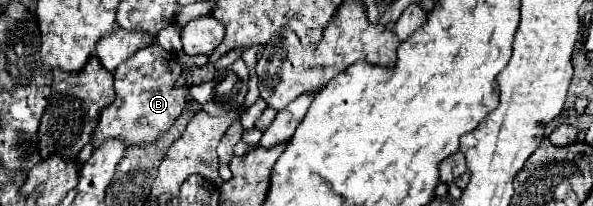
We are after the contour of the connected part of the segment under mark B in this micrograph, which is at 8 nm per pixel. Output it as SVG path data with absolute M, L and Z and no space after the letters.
M153 43L137 51L129 59L125 59L113 71L113 75L115 75L117 97L113 103L109 103L109 107L101 111L97 129L91 135L95 147L99 147L109 137L125 139L129 145L151 143L163 131L167 131L173 125L173 121L181 115L187 97L187 87L177 85L181 67L177 63L177 55L165 51L159 43Z

